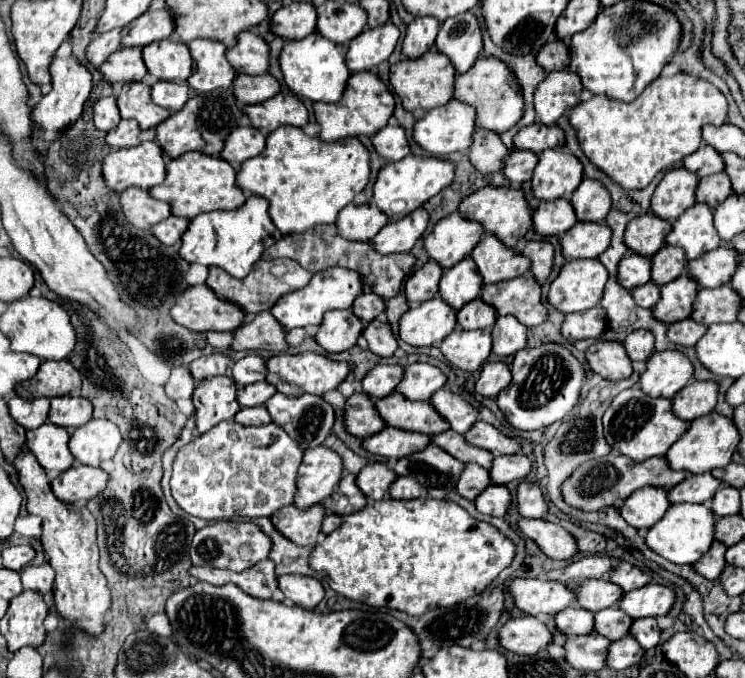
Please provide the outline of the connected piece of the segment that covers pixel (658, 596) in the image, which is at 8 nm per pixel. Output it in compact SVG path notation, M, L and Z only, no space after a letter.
M647 584L633 592L625 592L621 596L619 608L633 620L647 616L663 616L671 610L673 600L675 594L669 588L659 584Z

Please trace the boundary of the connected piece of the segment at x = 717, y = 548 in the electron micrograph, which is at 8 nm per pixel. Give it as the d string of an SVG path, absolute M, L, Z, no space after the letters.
M715 540L713 548L709 548L709 552L701 556L697 564L691 564L691 566L697 568L697 574L705 576L707 580L717 580L721 576L721 570L725 568L725 552L727 552L727 546Z

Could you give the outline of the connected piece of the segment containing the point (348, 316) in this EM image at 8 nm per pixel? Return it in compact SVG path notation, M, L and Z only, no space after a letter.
M333 310L327 312L317 334L315 342L329 354L339 354L357 344L357 338L363 332L361 320L353 316L351 310Z

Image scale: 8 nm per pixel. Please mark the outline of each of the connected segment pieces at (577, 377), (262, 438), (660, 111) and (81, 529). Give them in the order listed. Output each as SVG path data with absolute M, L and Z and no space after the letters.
M539 344L533 350L521 350L515 354L515 360L511 364L511 384L497 396L497 406L507 418L507 422L517 430L541 430L551 426L553 422L561 420L579 400L579 390L585 382L585 370L579 364L579 360L563 346L559 344Z
M235 420L221 422L177 452L171 476L171 494L183 512L203 520L271 516L279 508L293 504L293 496L297 492L295 478L301 458L303 450L287 436L281 426L273 422L265 426L241 426Z
M679 72L669 78L659 76L633 102L625 104L625 102L613 102L605 96L591 96L587 102L581 102L575 108L571 108L567 116L569 124L577 134L579 146L583 154L591 160L591 164L595 164L601 172L605 172L623 190L643 190L661 170L669 170L671 166L675 166L675 162L681 162L685 156L693 154L701 146L703 124L721 126L725 122L727 100L713 84Z
M23 450L15 458L15 466L19 470L19 482L27 494L27 510L29 514L41 516L43 520L43 536L41 544L45 556L55 570L55 608L57 612L71 622L73 628L83 630L89 636L101 636L107 624L107 612L111 608L111 592L105 576L99 570L99 548L95 538L95 518L83 508L79 510L75 504L65 504L57 500L49 488L49 478L45 470L37 464L37 460Z

